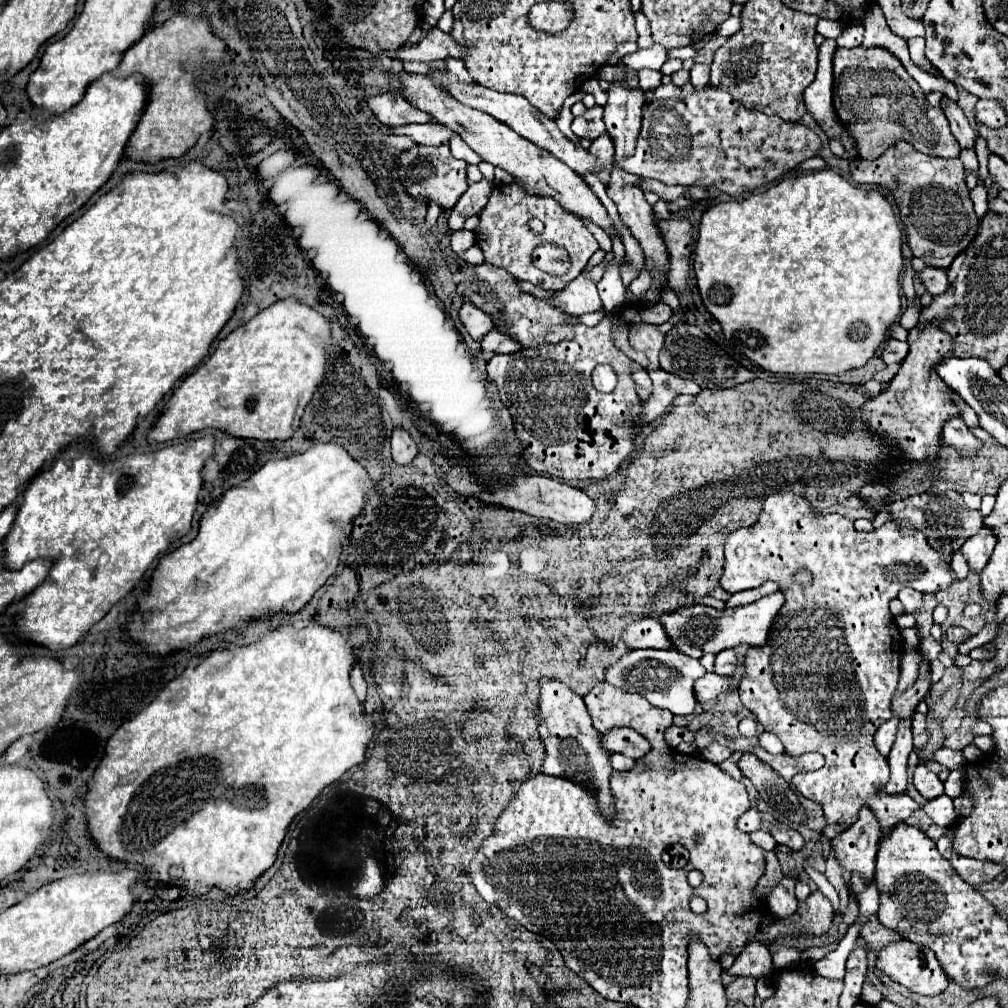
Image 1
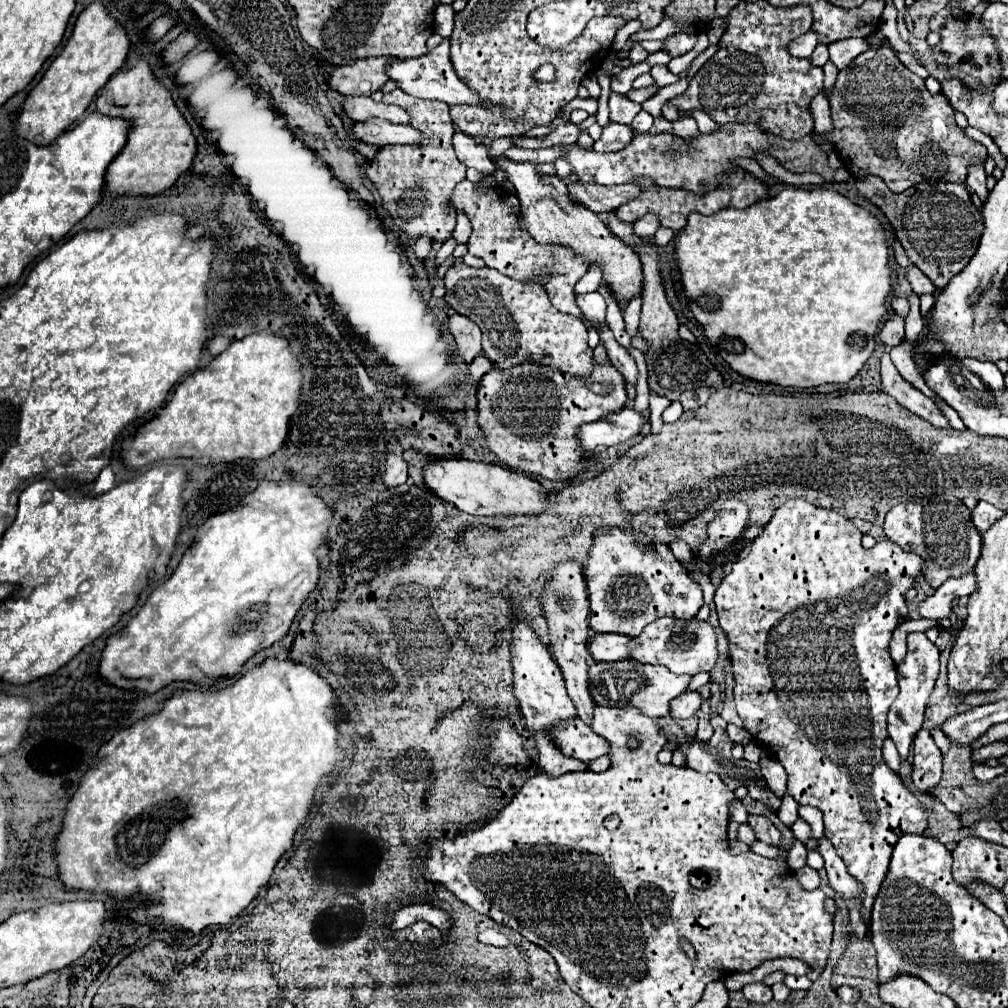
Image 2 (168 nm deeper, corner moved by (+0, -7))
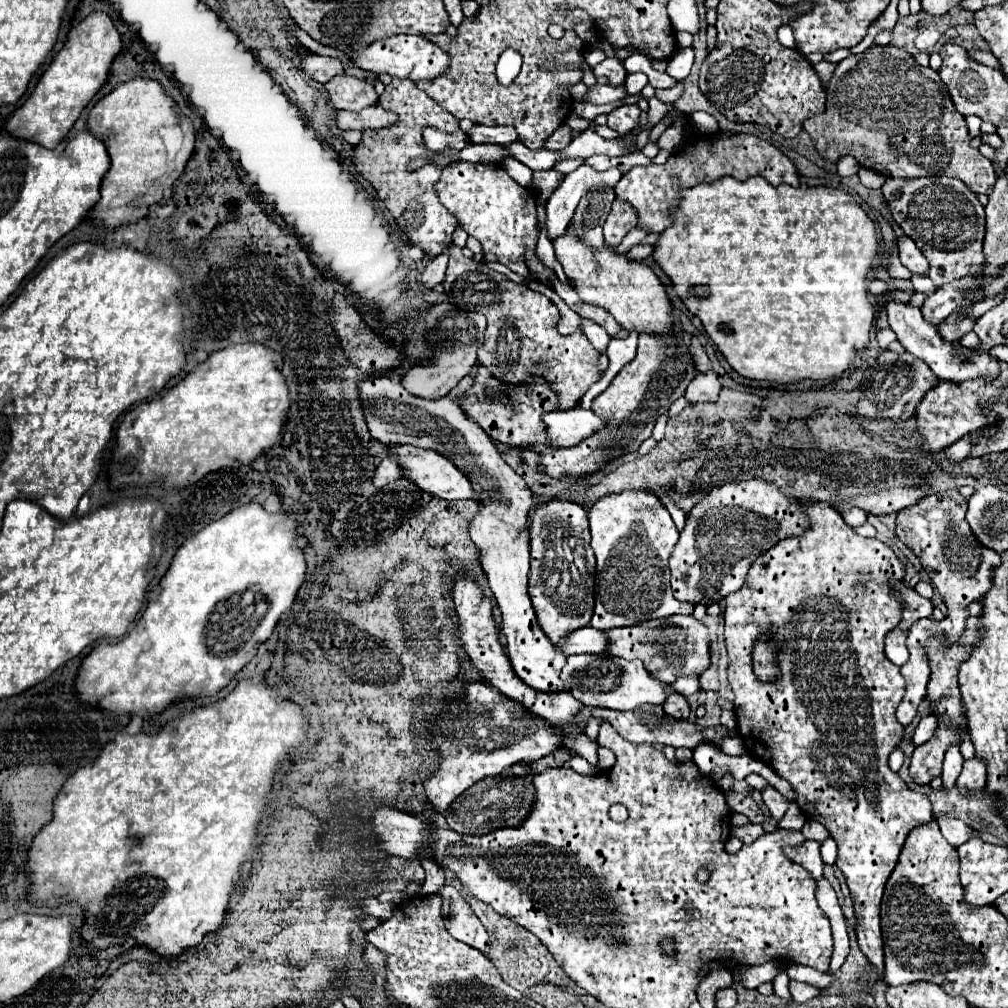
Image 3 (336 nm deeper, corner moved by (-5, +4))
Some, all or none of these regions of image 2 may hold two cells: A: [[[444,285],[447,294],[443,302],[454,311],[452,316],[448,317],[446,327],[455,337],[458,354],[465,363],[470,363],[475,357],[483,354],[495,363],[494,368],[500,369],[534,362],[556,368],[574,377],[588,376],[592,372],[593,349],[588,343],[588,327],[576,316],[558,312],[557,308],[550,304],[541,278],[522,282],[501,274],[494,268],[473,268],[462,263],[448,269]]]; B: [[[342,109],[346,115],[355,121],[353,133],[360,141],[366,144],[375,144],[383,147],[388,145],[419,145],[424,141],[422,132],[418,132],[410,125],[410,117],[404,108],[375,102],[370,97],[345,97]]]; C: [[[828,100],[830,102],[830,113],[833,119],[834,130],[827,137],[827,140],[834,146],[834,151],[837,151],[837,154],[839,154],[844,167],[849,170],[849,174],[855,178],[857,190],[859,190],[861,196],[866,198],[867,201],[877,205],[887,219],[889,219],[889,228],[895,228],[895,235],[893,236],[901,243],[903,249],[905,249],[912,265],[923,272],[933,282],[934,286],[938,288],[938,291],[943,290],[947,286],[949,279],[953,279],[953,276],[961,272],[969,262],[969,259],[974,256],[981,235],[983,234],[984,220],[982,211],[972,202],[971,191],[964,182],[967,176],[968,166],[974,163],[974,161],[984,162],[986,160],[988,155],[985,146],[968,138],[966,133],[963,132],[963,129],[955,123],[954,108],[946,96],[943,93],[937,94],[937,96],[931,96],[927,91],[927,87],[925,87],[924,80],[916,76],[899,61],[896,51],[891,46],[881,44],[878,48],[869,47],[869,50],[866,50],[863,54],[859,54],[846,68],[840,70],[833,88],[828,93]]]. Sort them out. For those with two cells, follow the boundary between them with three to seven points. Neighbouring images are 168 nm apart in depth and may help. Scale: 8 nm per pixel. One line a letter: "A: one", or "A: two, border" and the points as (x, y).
A: two, border (454, 313), (457, 312), (465, 315), (477, 326), (480, 333), (482, 353)
B: two, border (355, 122), (370, 118), (381, 118), (393, 123), (409, 125)
C: two, border (856, 181), (867, 174), (877, 175), (896, 192), (924, 180), (959, 180), (963, 183)

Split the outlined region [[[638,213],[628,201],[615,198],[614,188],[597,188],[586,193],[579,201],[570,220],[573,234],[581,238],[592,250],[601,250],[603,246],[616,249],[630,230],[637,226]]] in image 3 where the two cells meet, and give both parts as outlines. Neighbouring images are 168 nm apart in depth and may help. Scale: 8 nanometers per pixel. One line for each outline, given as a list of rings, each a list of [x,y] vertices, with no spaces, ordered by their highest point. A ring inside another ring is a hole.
[[[614,188],[593,189],[593,192],[586,193],[579,201],[570,220],[573,234],[592,250],[601,250],[605,246],[603,226],[614,199]]]
[[[614,199],[603,226],[605,246],[616,249],[630,230],[637,226],[638,213],[628,201]]]

